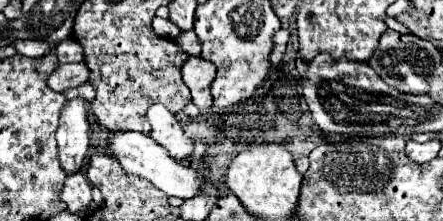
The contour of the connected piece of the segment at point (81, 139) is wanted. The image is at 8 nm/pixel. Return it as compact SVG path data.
M81 98L69 100L63 108L61 124L57 130L59 160L65 174L75 174L83 168L83 160L89 148L89 104Z

